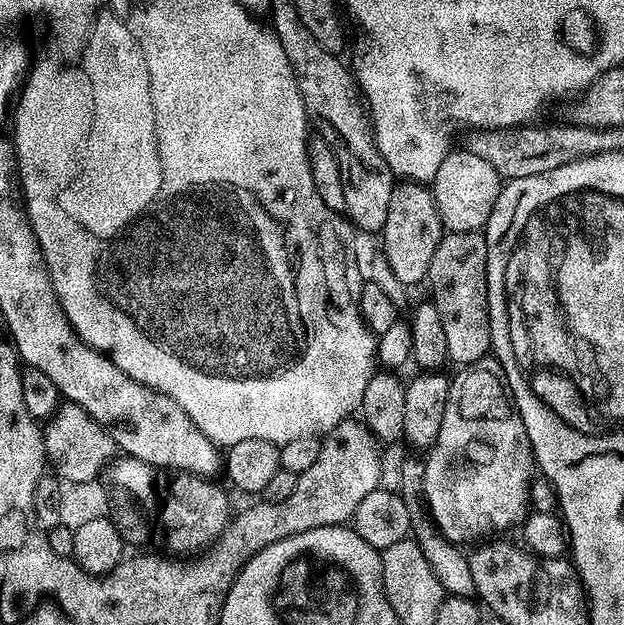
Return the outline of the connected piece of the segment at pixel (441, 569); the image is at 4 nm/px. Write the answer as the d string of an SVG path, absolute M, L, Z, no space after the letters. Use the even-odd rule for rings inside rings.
M418 459L408 460L404 464L404 469L400 472L401 480L398 491L402 502L406 502L406 510L410 513L410 526L412 527L410 536L421 548L423 558L429 563L430 570L433 571L435 578L441 583L442 588L448 596L465 596L472 598L476 596L474 586L474 574L470 574L468 556L463 547L457 546L448 540L440 529L436 527L432 520L432 513L426 507L424 499L424 489L422 481L424 479L424 466Z

